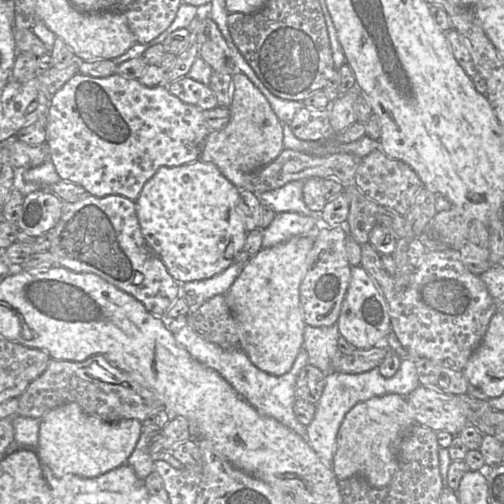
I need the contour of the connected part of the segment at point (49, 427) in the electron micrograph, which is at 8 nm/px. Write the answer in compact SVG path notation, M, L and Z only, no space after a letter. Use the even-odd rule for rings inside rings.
M75 402L66 403L51 409L40 419L39 456L56 477L73 474L95 478L128 463L142 428L143 423L136 419L105 422L87 414Z

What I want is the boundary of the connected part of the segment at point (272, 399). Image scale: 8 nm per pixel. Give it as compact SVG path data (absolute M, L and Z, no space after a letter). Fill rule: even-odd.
M188 315L167 320L166 325L175 340L183 346L196 361L219 373L238 395L253 406L260 414L276 419L302 438L306 438L306 427L297 421L293 410L294 402L297 399L295 395L296 381L300 371L308 364L307 352L304 348L300 350L289 372L282 376L273 376L254 366L247 354L241 349L226 351L202 339L189 325Z

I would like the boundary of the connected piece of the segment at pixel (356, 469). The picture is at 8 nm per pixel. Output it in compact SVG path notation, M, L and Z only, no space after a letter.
M387 394L372 397L356 404L344 417L336 438L336 451L333 458L332 470L338 481L353 476L363 477L373 488L381 489L387 486L397 471L399 447L404 433L414 425L414 411L406 397L399 394Z

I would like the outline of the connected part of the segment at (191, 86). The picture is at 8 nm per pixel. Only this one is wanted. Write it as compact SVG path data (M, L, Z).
M187 75L167 87L172 95L184 103L194 105L201 111L218 107L217 98L211 88L189 78Z

